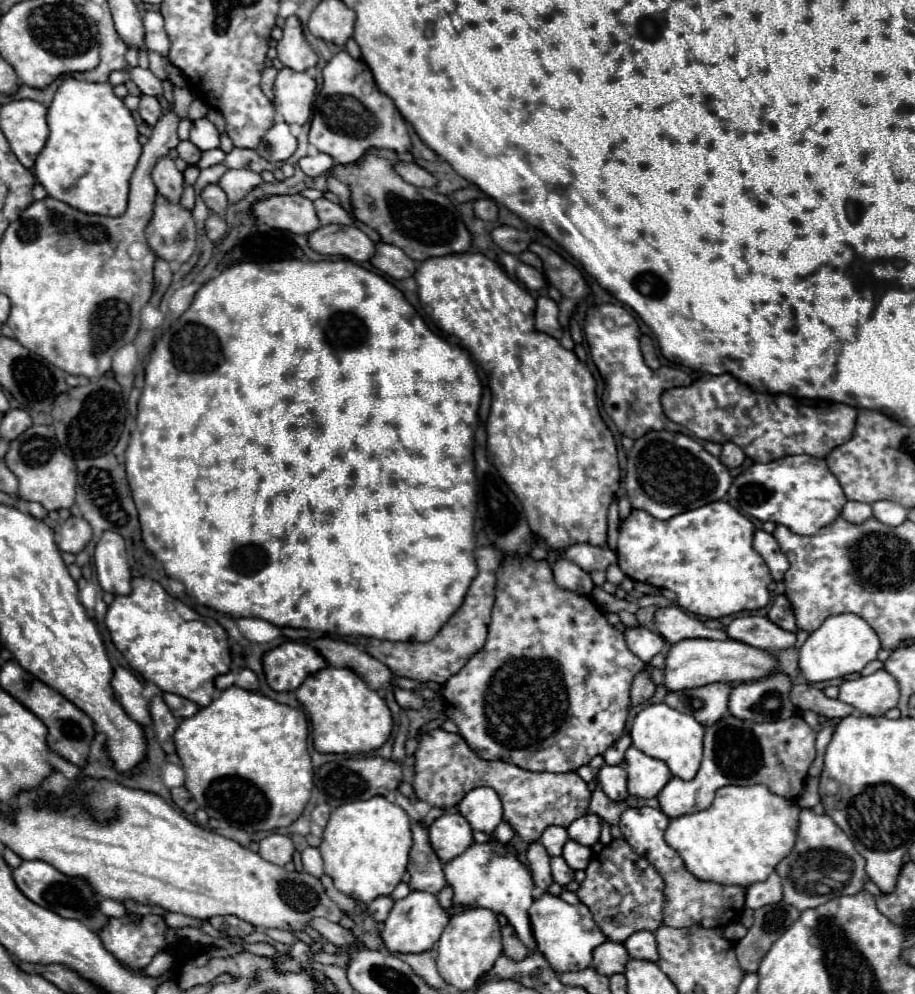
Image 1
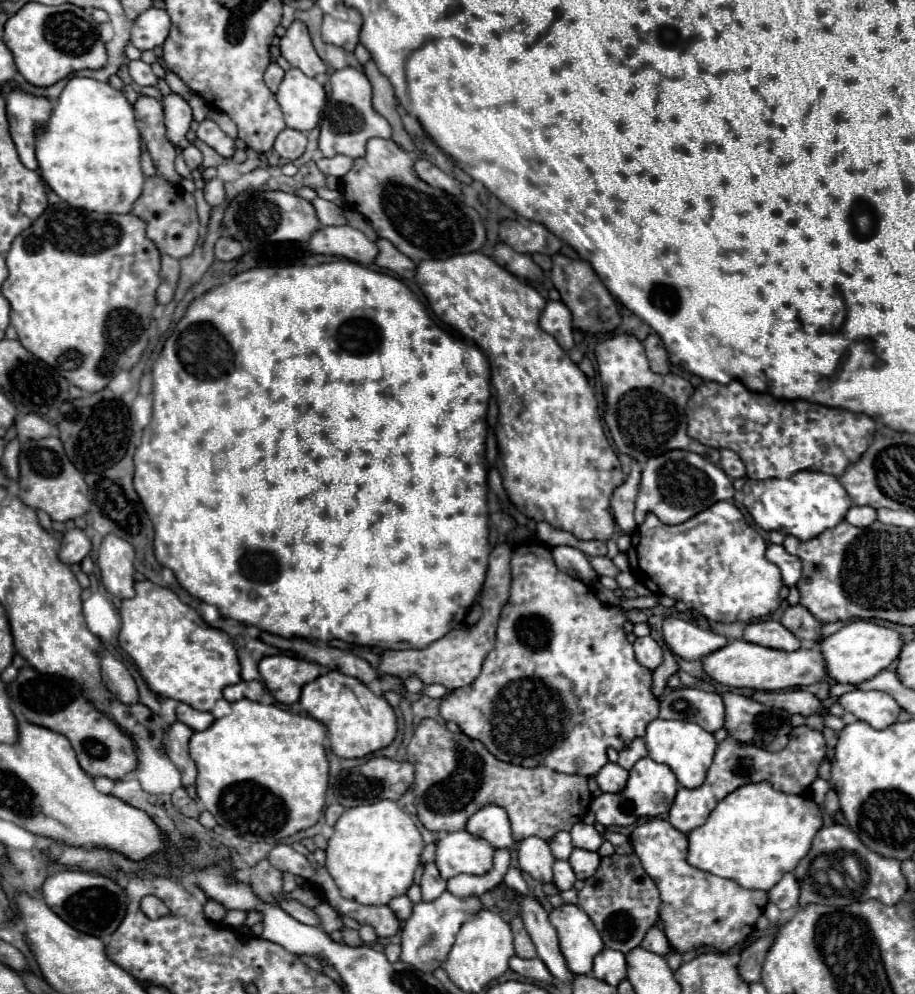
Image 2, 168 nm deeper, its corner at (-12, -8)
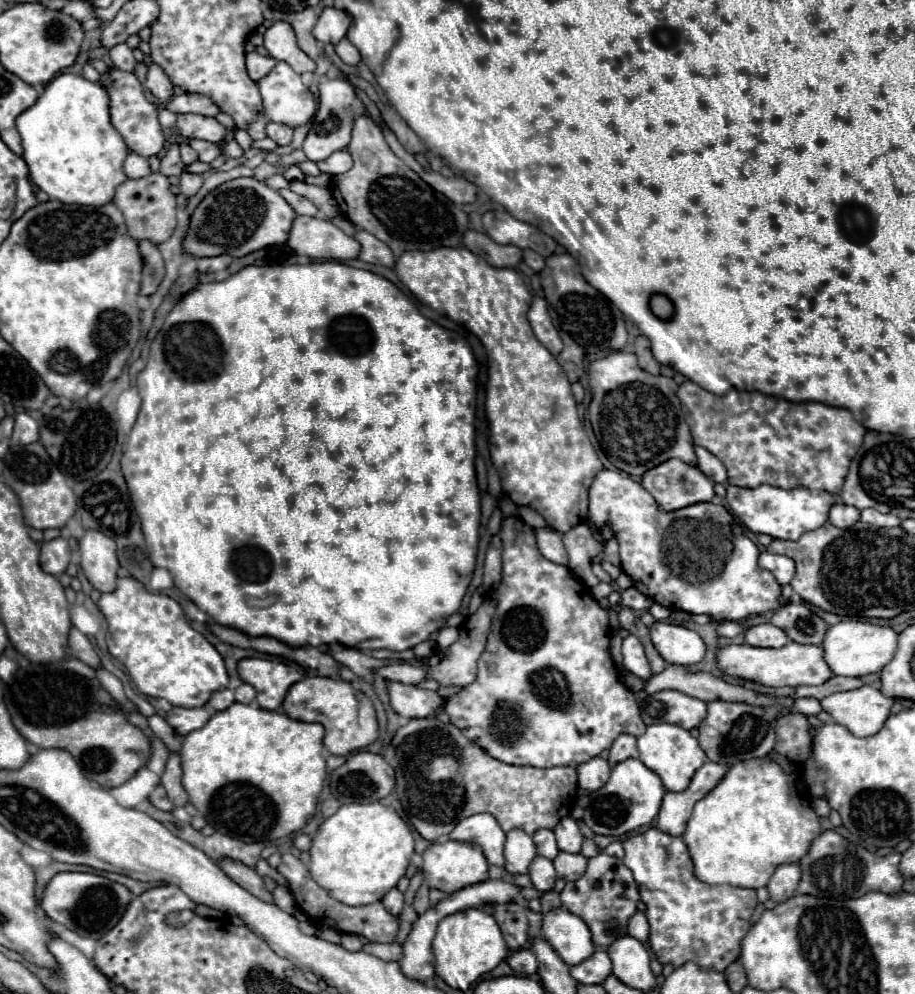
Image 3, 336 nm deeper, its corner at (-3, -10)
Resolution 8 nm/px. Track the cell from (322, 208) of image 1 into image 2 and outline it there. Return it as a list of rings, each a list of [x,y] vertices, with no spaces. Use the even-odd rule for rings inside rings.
[[[320,197],[312,199],[312,205],[316,209],[316,217],[322,225],[346,225],[346,217],[342,209],[330,201],[324,201]]]

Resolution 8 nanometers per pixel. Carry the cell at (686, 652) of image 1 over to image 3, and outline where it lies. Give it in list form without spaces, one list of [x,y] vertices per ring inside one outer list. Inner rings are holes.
[[[793,641],[781,649],[763,649],[763,647],[751,647],[751,645],[727,645],[717,651],[715,661],[717,661],[717,667],[725,675],[753,681],[753,683],[759,683],[765,687],[821,685],[833,675],[829,665],[825,665],[821,647],[801,645],[801,643],[793,643]]]

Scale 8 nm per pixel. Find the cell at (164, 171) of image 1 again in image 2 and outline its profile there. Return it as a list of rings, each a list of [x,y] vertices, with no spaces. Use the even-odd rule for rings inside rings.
[[[140,95],[132,107],[136,113],[136,125],[138,125],[140,137],[146,143],[146,149],[156,165],[156,175],[160,175],[170,183],[178,183],[180,175],[174,169],[176,149],[170,143],[170,139],[166,139],[162,103],[154,97]]]

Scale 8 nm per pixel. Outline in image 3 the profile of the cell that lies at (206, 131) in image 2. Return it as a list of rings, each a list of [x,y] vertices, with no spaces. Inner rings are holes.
[[[193,113],[179,115],[177,129],[187,139],[203,139],[203,141],[211,141],[211,143],[221,143],[227,133],[227,129],[221,123],[217,123],[217,119],[193,115]]]

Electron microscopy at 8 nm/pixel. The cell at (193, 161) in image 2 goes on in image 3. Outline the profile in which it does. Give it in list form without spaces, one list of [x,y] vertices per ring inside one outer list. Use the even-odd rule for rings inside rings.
[[[173,145],[165,157],[161,159],[161,173],[163,175],[181,175],[183,173],[183,161],[179,155],[179,145]]]

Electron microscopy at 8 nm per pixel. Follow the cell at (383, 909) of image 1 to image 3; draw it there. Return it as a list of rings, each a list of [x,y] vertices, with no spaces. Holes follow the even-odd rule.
[[[391,889],[383,899],[381,899],[383,907],[391,913],[391,915],[399,915],[403,909],[403,893],[399,889]]]

